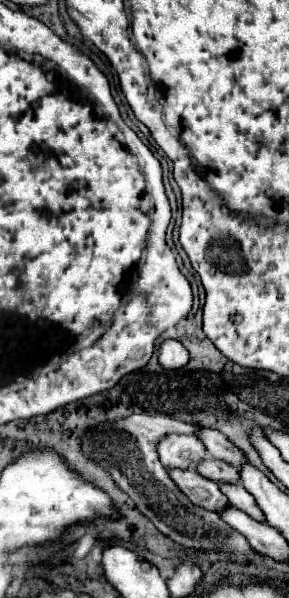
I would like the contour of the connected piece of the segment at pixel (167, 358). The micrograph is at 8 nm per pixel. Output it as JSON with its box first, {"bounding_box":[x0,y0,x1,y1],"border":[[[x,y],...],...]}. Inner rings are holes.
{"bounding_box":[159,340,189,370],"border":[[[165,340],[159,352],[159,362],[165,370],[181,370],[189,362],[189,352],[179,340]]]}

